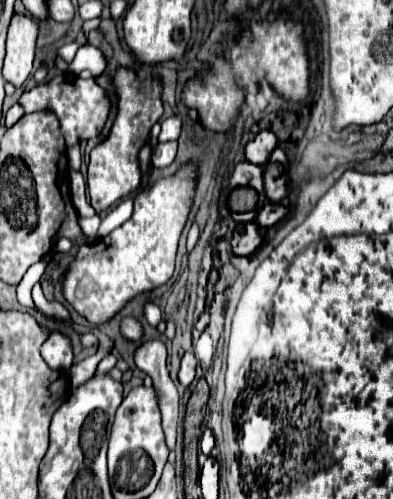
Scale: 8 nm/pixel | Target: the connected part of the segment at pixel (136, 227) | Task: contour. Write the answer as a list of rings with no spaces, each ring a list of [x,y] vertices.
[[[188,161],[174,175],[162,177],[154,185],[140,191],[134,197],[134,213],[124,225],[114,229],[104,239],[98,237],[94,241],[94,245],[78,247],[74,261],[68,265],[68,269],[64,273],[62,295],[88,323],[94,323],[94,325],[108,323],[130,299],[164,285],[172,277],[178,239],[188,221],[188,213],[192,209],[192,201],[196,195],[196,179],[198,179],[198,165],[194,161]]]

